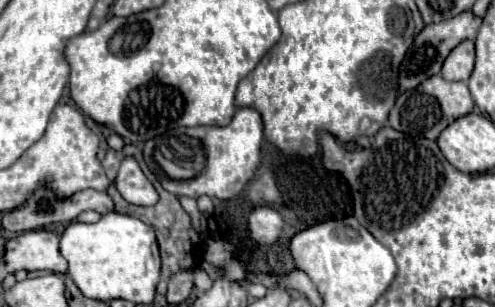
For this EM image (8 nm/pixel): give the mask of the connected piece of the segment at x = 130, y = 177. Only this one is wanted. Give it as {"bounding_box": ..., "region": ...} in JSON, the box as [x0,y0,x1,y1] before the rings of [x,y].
{"bounding_box":[115,157,158,206],"region":[[[127,157],[123,161],[126,161],[126,164],[121,166],[119,180],[115,180],[115,185],[117,185],[117,190],[124,200],[128,200],[130,204],[138,204],[138,206],[156,204],[158,192],[154,190],[154,186],[142,174],[138,162],[133,157]]]}

